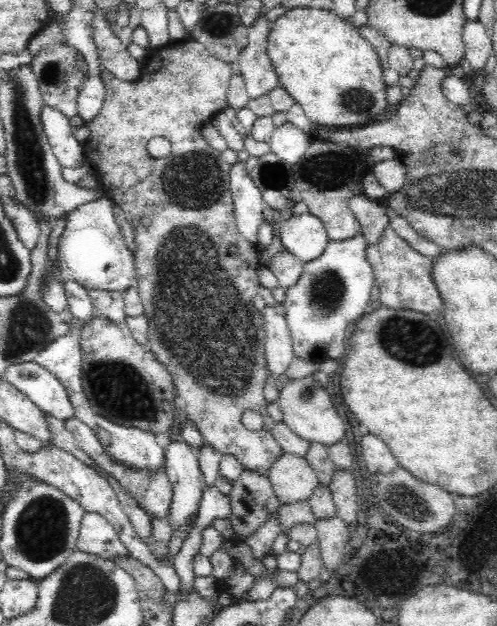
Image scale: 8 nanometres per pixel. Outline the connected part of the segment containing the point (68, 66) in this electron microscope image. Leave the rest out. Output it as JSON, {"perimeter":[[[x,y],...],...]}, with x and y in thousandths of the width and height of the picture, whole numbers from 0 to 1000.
{"perimeter":[[[109,70],[105,77],[80,80],[60,105],[72,126],[78,128],[78,142],[87,168],[101,169],[119,179],[125,179],[139,192],[157,182],[153,168],[157,142],[167,134],[167,115],[155,109],[155,81],[135,70]]]}

